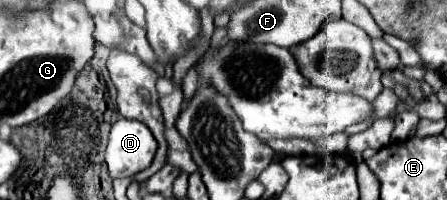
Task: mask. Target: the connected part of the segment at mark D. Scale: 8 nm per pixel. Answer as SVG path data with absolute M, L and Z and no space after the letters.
M119 119L109 133L107 143L107 167L113 179L133 177L135 173L147 169L155 157L157 141L153 133L141 121Z

